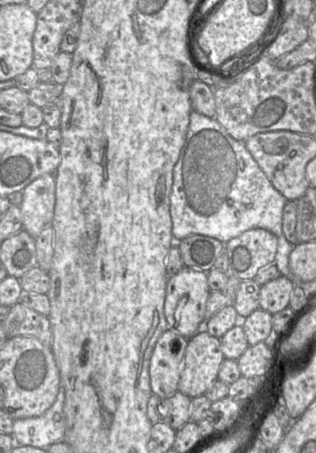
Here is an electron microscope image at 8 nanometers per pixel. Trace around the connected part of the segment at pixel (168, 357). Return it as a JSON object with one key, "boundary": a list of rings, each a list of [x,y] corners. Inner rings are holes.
{"boundary":[[[167,329],[154,347],[149,367],[150,384],[152,393],[161,399],[178,391],[188,340],[180,333]]]}

